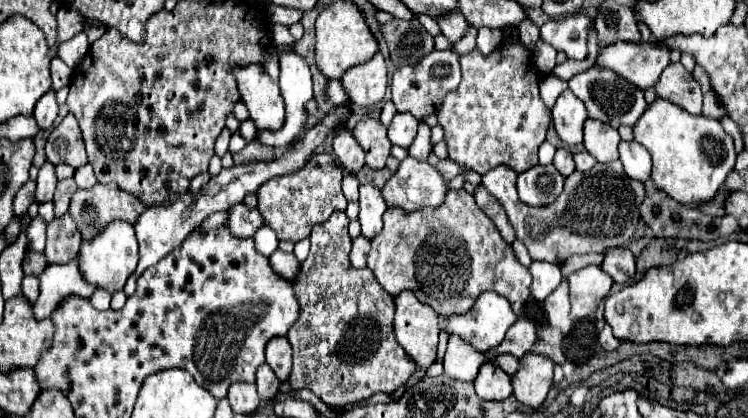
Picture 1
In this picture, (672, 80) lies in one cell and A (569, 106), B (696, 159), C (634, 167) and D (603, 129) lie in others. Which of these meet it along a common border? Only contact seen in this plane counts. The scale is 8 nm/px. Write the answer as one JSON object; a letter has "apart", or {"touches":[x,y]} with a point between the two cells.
{"A":"apart","B":{"touches":[679,105]},"C":"apart","D":"apart"}

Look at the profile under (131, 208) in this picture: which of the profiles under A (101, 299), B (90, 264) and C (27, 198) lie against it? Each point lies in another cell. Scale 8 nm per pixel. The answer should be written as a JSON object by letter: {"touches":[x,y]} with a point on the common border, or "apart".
{"A":"apart","B":{"touches":[107,226]},"C":"apart"}

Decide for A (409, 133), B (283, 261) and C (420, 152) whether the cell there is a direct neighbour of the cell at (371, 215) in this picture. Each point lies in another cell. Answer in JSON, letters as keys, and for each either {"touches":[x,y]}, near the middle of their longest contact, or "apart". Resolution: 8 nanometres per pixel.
{"A":"apart","B":"apart","C":"apart"}

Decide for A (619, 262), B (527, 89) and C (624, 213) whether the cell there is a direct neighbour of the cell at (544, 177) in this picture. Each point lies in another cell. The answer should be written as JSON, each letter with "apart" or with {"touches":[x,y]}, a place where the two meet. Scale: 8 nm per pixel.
{"A":"apart","B":{"touches":[529,168]},"C":{"touches":[536,205]}}

